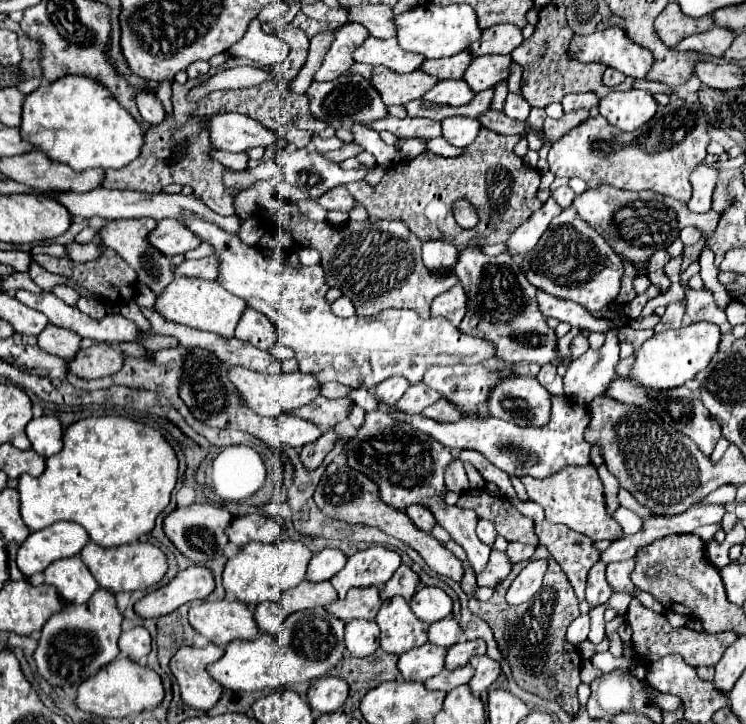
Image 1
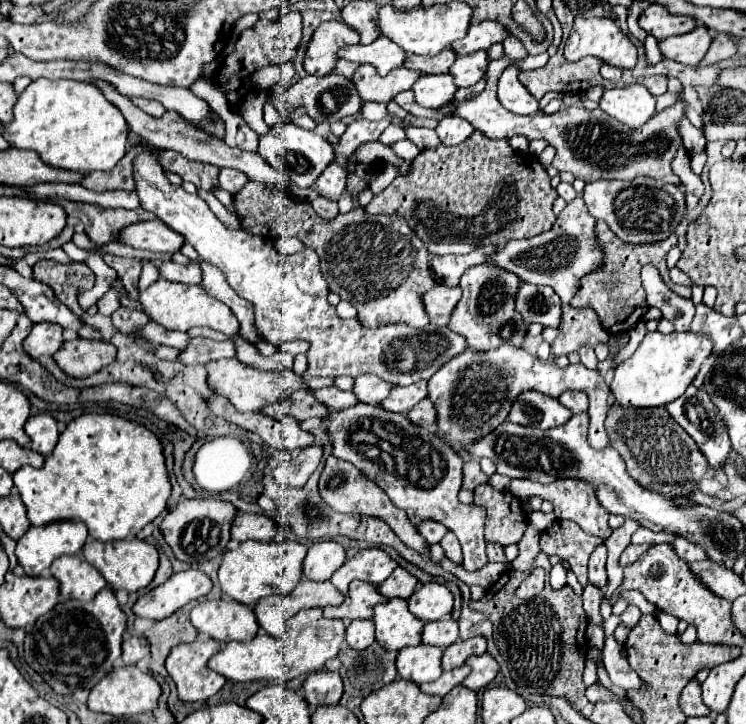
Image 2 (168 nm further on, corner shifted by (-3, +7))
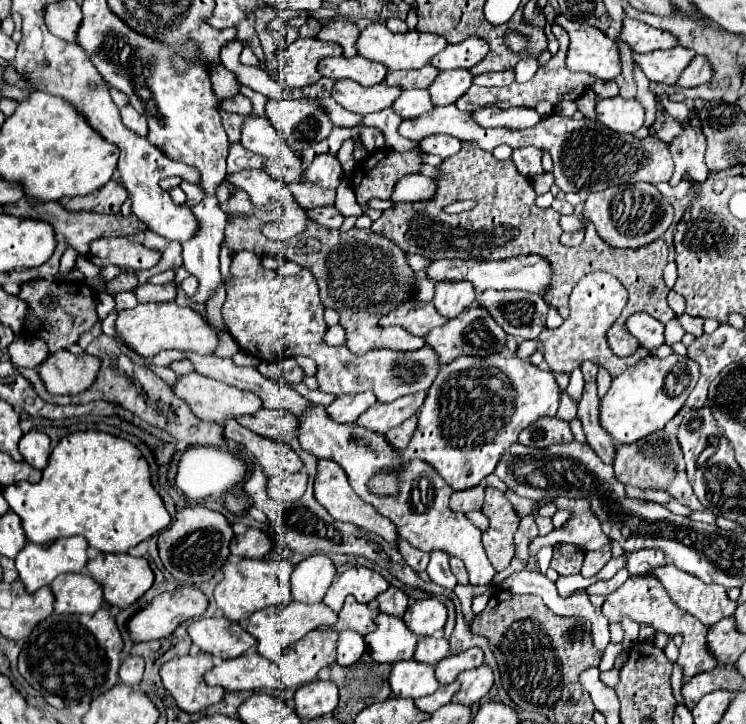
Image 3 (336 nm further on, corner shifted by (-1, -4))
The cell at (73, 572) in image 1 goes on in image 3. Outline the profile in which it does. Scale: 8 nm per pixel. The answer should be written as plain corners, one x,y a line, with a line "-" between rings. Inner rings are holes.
68,572
50,584
56,596
54,612
58,614
92,614
102,606
102,588
88,574

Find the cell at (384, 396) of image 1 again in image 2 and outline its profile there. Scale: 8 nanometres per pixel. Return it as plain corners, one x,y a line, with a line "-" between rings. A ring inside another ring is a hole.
364,375
364,377
358,377
356,379
356,397
358,401
362,403
368,403
368,405
380,405
388,393
392,391
392,383
376,377
376,375

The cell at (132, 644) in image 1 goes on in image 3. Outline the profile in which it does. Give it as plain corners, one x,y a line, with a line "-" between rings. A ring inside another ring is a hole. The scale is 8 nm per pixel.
128,656
120,666
118,678
122,684
138,686
142,680
142,674
144,674
144,660
140,656

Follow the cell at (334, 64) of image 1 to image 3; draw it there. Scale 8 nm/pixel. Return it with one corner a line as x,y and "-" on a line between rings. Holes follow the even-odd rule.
298,38
288,44
278,58
284,58
284,74
288,88
302,88
318,82
318,62
326,56
342,56
342,48
318,38

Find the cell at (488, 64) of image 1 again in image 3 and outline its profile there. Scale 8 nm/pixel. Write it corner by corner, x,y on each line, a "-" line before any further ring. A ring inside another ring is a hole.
450,70
436,76
436,80
428,88
428,94
434,106
448,106
454,104
470,86
472,76
468,70

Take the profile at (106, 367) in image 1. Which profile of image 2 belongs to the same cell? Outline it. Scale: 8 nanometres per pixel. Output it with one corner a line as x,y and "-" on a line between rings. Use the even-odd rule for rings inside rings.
78,337
74,341
66,341
62,349
56,351
54,359
70,377
90,377
116,361
116,347
108,341

